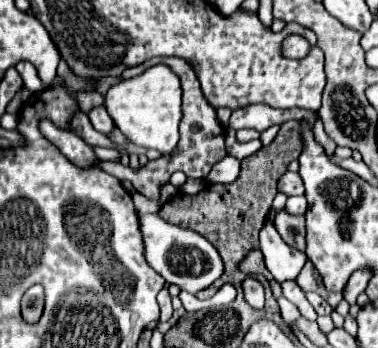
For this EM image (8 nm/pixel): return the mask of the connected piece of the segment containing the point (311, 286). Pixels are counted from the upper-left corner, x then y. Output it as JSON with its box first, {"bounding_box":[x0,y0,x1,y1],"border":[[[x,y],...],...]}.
{"bounding_box":[296,260,326,294],"border":[[[308,260],[304,264],[304,268],[300,270],[298,278],[296,278],[298,286],[304,290],[304,292],[318,292],[318,294],[326,294],[324,286],[322,286],[322,278],[318,274],[318,270],[314,268],[314,264]]]}

